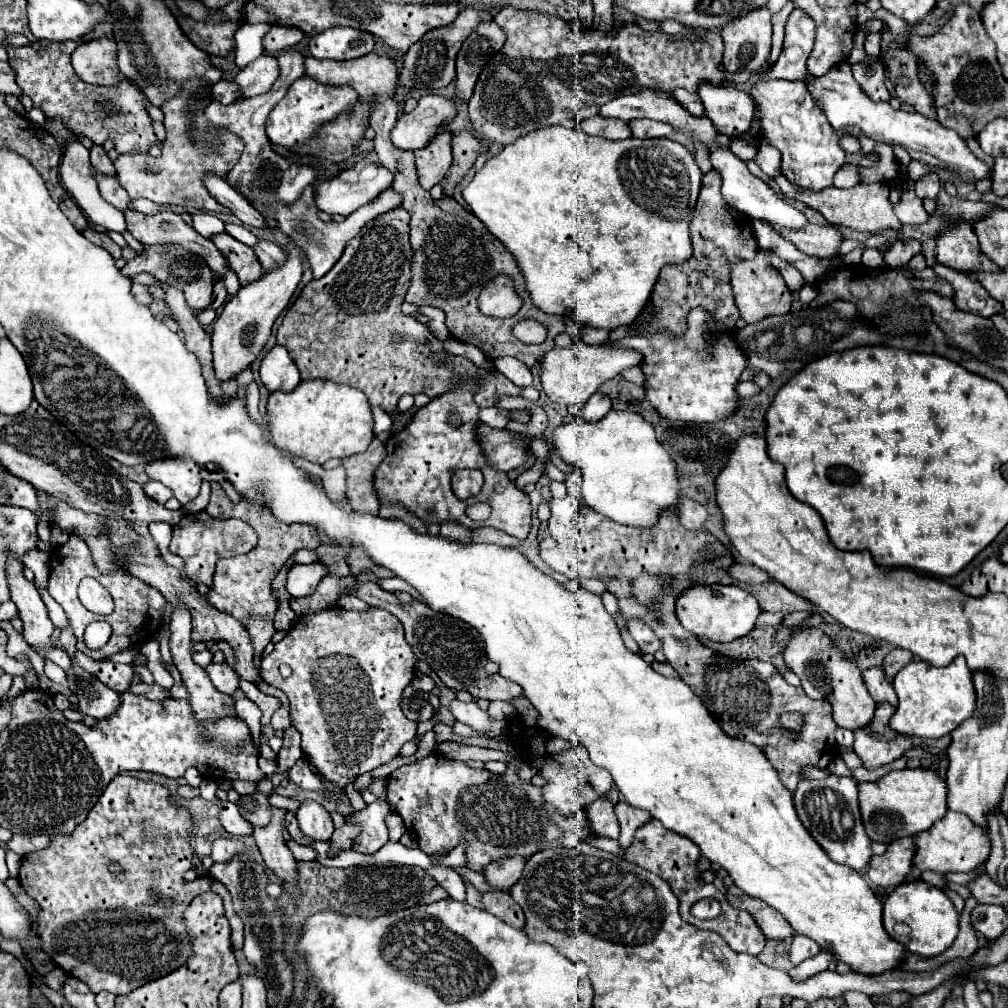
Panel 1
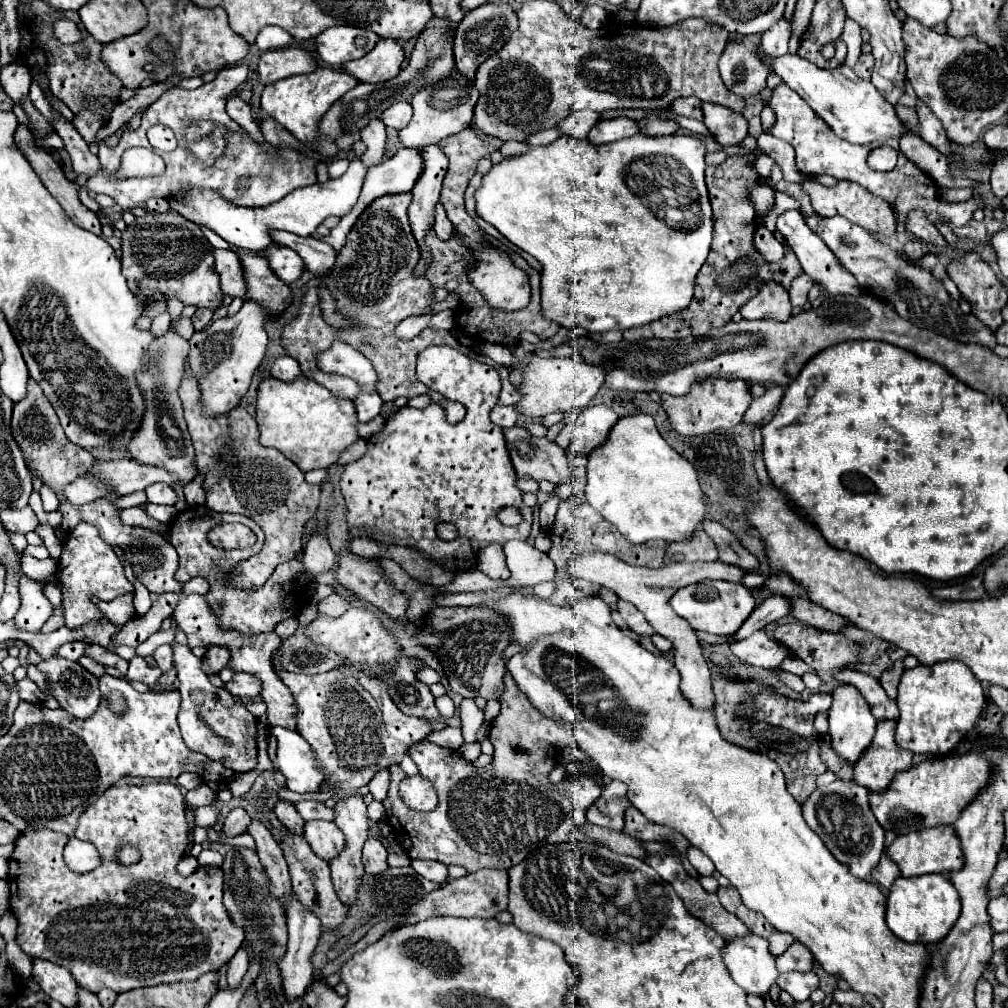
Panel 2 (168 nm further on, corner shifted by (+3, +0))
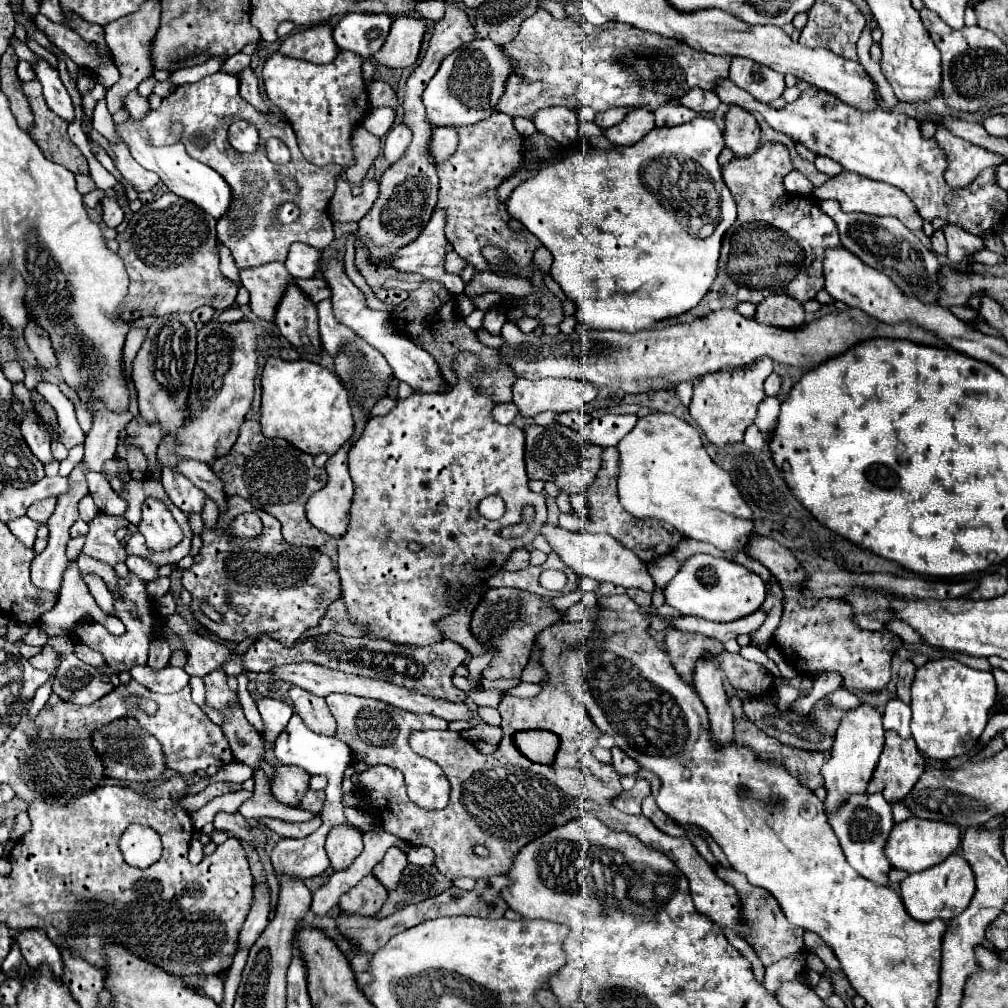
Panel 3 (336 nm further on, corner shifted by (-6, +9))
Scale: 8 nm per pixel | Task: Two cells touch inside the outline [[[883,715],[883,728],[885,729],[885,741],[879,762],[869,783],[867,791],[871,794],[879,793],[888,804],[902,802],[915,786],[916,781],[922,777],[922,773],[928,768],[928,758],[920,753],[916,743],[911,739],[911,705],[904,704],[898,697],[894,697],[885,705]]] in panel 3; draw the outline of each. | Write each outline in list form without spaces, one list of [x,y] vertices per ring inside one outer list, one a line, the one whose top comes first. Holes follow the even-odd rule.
[[[894,697],[885,705],[883,728],[898,733],[902,739],[911,739],[911,705]]]
[[[892,730],[885,731],[884,747],[879,762],[869,783],[867,791],[871,794],[879,793],[888,804],[902,802],[915,786],[916,781],[922,777],[922,773],[928,768],[928,758],[920,753],[913,739],[902,739],[898,733]]]

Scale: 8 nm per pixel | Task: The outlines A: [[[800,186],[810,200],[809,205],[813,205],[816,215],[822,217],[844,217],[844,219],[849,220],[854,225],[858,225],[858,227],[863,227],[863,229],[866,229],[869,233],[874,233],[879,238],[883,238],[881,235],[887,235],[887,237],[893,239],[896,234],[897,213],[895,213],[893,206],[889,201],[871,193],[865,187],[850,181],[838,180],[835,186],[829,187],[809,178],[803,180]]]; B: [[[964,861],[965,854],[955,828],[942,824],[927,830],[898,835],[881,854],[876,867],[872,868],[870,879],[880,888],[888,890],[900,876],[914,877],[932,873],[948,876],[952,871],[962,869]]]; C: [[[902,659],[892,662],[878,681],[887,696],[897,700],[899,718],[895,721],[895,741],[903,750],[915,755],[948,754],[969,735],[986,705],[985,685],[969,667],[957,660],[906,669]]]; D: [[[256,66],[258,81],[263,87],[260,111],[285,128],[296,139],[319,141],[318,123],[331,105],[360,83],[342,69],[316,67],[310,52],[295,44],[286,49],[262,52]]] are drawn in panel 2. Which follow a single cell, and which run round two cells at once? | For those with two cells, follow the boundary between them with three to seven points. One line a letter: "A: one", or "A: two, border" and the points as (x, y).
A: one
B: two, border (885, 850), (898, 866), (901, 875)
C: two, border (905, 668), (898, 680), (896, 698)
D: two, border (316, 68), (310, 72), (281, 78), (265, 87)

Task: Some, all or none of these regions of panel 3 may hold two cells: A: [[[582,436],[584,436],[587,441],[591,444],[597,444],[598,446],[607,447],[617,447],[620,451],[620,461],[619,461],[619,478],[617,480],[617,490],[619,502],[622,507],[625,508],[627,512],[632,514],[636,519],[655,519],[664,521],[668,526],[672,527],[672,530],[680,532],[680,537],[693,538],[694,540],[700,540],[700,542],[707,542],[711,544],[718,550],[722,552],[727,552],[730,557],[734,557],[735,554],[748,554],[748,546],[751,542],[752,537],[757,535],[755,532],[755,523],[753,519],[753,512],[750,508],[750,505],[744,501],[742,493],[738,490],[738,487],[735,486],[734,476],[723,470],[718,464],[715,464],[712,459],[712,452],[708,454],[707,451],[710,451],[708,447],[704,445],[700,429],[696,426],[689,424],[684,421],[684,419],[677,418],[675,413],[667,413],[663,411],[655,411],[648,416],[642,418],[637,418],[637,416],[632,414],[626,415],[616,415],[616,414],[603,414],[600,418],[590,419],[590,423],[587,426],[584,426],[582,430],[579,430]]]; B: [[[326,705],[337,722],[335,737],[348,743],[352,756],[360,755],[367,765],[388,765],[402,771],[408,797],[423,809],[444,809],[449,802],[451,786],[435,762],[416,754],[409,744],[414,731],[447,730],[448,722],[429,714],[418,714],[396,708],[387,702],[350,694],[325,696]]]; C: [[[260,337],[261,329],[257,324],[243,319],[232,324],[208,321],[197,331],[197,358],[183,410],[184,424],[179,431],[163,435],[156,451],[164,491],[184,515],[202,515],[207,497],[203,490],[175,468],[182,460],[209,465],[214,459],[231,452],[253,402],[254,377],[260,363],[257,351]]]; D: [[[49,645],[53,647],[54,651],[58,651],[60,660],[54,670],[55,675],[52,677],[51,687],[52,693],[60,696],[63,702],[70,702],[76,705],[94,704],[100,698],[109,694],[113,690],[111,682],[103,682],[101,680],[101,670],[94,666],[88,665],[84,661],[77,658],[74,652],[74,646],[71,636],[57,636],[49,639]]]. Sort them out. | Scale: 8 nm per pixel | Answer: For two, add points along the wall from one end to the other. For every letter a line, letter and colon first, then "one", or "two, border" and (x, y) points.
A: two, border (639, 419), (628, 433), (617, 446)
B: one
C: one
D: one

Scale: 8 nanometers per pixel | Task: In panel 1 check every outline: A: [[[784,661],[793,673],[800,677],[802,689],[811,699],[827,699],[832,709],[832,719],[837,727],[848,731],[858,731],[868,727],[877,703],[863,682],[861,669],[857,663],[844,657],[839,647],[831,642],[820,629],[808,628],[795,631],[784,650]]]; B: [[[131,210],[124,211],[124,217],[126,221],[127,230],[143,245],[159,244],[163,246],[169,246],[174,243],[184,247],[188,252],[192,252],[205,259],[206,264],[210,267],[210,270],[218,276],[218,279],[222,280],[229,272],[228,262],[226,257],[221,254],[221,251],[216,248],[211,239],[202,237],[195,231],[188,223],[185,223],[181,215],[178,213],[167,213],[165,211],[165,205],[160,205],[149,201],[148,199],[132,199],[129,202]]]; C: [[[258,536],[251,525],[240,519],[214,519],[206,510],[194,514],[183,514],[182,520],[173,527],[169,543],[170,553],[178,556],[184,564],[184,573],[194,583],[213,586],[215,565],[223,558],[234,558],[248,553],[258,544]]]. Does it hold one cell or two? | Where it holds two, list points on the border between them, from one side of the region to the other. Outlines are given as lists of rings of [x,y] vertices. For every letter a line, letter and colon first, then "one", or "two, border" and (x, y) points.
A: one
B: two, border (131, 210), (135, 209), (145, 214), (163, 212)
C: one

